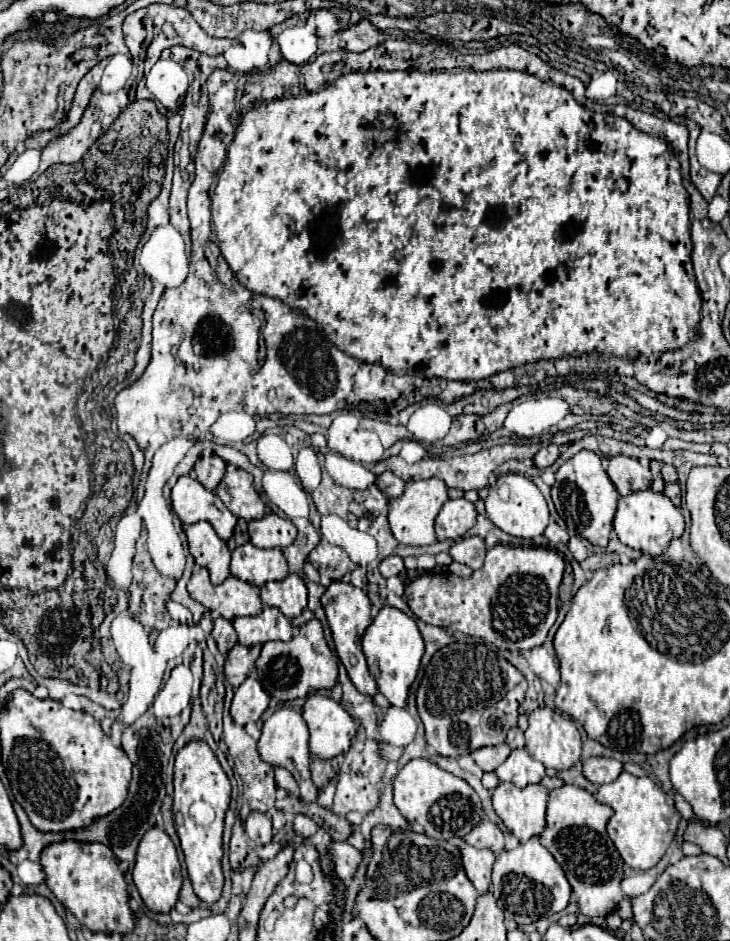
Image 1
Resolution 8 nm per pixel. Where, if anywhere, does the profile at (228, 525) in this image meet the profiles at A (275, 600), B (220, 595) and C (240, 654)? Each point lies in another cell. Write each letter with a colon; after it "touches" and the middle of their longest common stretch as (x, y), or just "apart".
A: apart
B: apart
C: apart

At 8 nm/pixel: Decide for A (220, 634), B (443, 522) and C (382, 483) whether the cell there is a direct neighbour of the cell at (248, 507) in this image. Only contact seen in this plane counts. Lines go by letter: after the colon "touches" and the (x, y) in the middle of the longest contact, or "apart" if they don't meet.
A: apart
B: apart
C: apart

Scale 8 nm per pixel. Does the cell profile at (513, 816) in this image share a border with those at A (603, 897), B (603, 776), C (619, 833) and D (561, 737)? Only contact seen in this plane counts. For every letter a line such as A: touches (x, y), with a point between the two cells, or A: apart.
A: touches (545, 813)
B: apart
C: apart
D: apart

